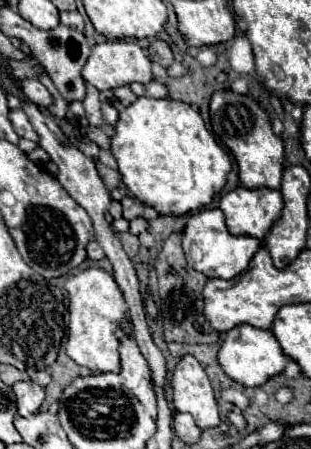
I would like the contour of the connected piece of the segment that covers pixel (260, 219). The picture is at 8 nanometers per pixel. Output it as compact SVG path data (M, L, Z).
M240 184L222 196L220 210L226 214L226 226L232 234L264 238L268 226L280 218L282 194L274 188L246 188Z

